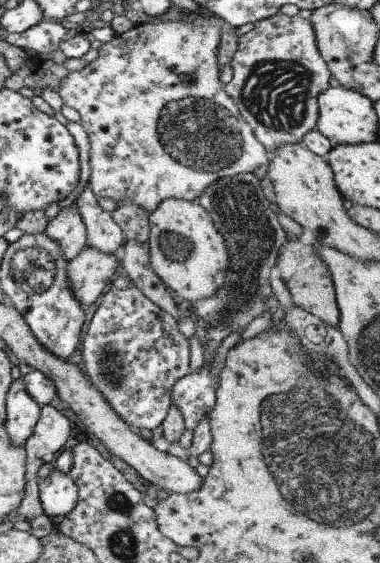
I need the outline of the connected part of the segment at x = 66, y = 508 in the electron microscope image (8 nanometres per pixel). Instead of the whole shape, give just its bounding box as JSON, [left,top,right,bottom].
[38,466,77,522]

